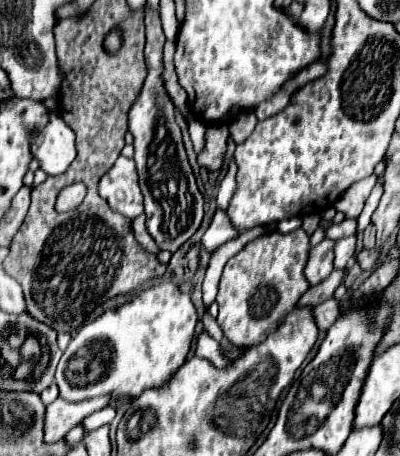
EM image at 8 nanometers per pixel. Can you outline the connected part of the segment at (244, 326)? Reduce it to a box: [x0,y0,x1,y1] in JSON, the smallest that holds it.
[217,229,309,347]

